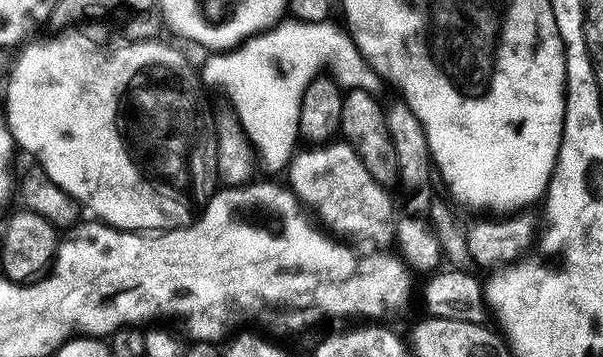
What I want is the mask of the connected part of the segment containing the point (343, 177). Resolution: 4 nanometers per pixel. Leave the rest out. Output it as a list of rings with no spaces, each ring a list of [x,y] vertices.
[[[332,141],[316,149],[303,150],[300,150],[289,164],[292,187],[290,190],[294,198],[298,199],[332,236],[340,235],[343,238],[340,240],[351,245],[356,243],[359,247],[390,248],[397,214],[395,215],[395,207],[387,196],[388,188],[378,183],[369,173],[369,169],[365,169],[361,157],[351,144],[346,141]]]

